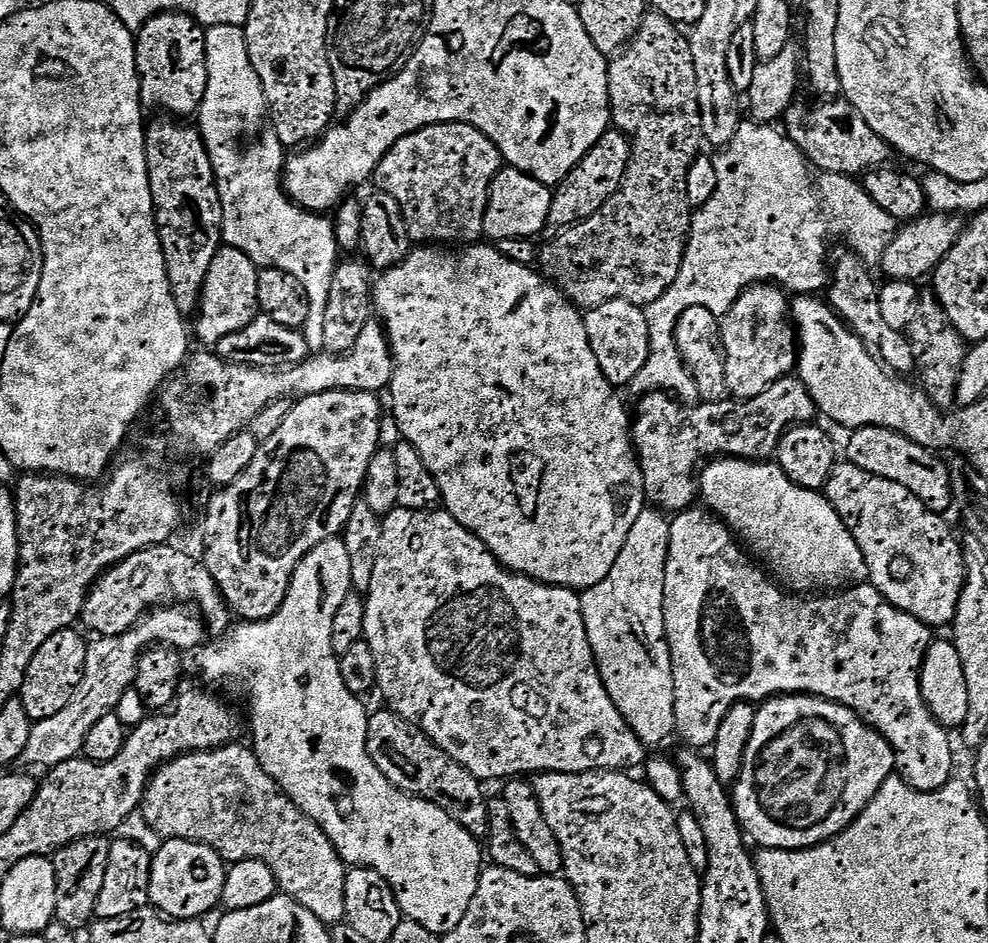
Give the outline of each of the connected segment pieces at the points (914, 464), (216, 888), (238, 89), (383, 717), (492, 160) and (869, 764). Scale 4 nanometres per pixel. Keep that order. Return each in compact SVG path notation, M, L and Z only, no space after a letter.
M857 428L848 440L847 463L866 470L866 474L886 478L886 482L898 482L906 486L918 502L922 502L932 512L947 513L948 507L954 504L954 479L948 468L935 456L935 451L927 452L920 444L915 444L907 435L892 432L884 428Z
M169 840L161 843L160 848L153 855L150 870L148 898L151 907L169 920L200 920L207 912L217 911L220 908L227 873L228 868L224 859L205 844L195 844L193 840Z
M236 28L236 52L210 52L210 58L206 58L206 70L206 98L198 113L200 135L234 136L240 139L259 137L270 113L262 82L258 74L254 74L254 62L250 62L244 29Z
M387 710L376 713L373 711L368 717L368 753L374 766L378 766L381 774L399 792L405 792L407 796L415 796L418 800L425 800L438 806L438 810L442 810L450 818L454 818L454 822L461 824L471 836L487 837L488 800L486 795L484 796L485 785L481 781L475 780L465 768L458 766L458 762L454 762L454 758L450 758L445 752L438 750L438 746L434 746L434 742L430 742L430 738L426 738L426 734L419 732L413 724Z
M435 124L429 128L424 128L421 132L410 134L406 138L402 138L384 155L380 165L376 167L376 175L374 184L381 192L388 192L390 198L394 198L394 202L398 202L398 206L402 206L402 214L406 218L406 230L408 231L408 239L416 246L476 246L485 239L484 234L484 215L488 209L488 195L492 189L492 183L496 180L497 174L505 167L504 158L500 151L494 146L494 142L490 142L490 138L486 138L486 134L482 134L478 129L471 128L469 124Z
M793 694L790 696L778 696L759 705L754 728L750 734L750 740L746 746L746 754L742 762L742 774L738 774L736 783L731 789L732 805L736 808L736 817L744 835L753 845L761 849L777 848L787 852L800 852L803 848L817 848L819 844L825 844L827 840L833 840L841 836L856 819L868 808L870 801L882 790L887 780L893 779L897 771L896 752L884 741L883 736L868 727L860 717L856 716L846 706L835 704L833 700L822 700L818 696L807 694Z

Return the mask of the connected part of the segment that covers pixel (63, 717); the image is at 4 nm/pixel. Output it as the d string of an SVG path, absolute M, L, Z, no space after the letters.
M161 606L152 609L121 636L93 639L88 646L82 682L76 688L74 698L70 698L70 706L54 714L54 718L33 723L30 742L26 742L26 750L21 754L19 763L51 770L77 759L83 753L86 734L108 712L115 712L118 702L135 685L136 663L141 654L153 646L175 648L181 654L195 653L205 643L204 628L205 621L191 607Z

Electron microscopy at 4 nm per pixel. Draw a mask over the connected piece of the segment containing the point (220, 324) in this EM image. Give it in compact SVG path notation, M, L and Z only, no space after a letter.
M227 246L221 247L220 253L214 258L210 272L206 274L204 288L198 297L200 313L196 316L194 336L201 340L201 345L214 346L222 342L222 338L230 338L230 334L238 334L246 329L257 318L260 311L258 302L259 269L256 263L242 250L234 250Z

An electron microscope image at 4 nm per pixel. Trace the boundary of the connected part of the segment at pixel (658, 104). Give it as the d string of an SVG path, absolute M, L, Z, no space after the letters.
M649 14L640 23L640 29L636 36L629 41L627 48L619 53L608 65L608 77L610 78L610 102L612 103L612 123L615 131L627 136L632 141L632 161L626 170L626 178L622 186L612 195L610 202L606 202L589 220L583 220L575 224L573 228L563 229L548 245L541 247L538 252L538 268L548 283L554 287L581 310L591 310L602 306L606 302L625 300L631 304L647 306L658 302L668 292L680 273L680 267L684 261L684 254L688 249L688 237L692 234L692 221L694 219L694 207L687 196L687 176L691 167L694 166L697 157L701 155L700 144L704 140L702 130L702 118L700 117L700 103L698 102L698 74L694 70L694 54L692 53L692 42L687 35L684 36L681 29L674 22L670 22L665 16Z

